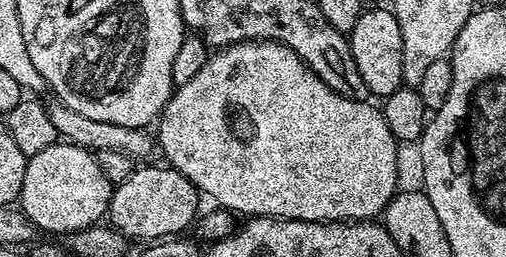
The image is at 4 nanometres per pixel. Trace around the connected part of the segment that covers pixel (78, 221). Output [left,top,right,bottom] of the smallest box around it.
[17,140,113,236]

